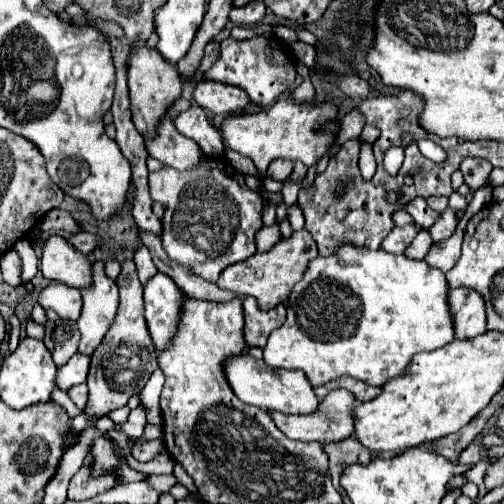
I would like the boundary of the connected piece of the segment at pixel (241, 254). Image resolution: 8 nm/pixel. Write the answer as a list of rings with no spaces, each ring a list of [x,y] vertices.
[[[202,158],[200,164],[188,172],[178,172],[176,168],[162,166],[162,170],[150,174],[150,196],[152,200],[164,204],[164,218],[162,218],[162,244],[172,260],[186,264],[198,276],[216,282],[222,268],[246,260],[256,254],[254,236],[262,228],[262,206],[264,200],[260,194],[246,186],[244,174],[236,172],[230,162],[216,160],[216,158]]]

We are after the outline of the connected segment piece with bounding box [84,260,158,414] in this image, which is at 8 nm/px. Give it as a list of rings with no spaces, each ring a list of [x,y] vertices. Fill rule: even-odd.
[[[132,260],[122,262],[120,276],[114,280],[120,292],[120,304],[116,318],[100,342],[100,346],[90,356],[90,372],[88,372],[88,388],[90,388],[90,400],[86,406],[86,414],[108,414],[116,408],[126,406],[130,396],[136,396],[142,392],[144,384],[150,380],[150,374],[158,368],[156,362],[156,346],[148,334],[146,320],[142,316],[142,284],[136,274],[136,266]],[[102,364],[112,364],[112,370],[102,368]]]

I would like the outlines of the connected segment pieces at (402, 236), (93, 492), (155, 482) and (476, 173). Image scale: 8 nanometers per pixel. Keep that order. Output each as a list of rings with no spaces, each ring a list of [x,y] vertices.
[[[410,224],[410,226],[402,226],[402,228],[394,228],[386,240],[382,242],[382,250],[392,252],[392,254],[404,254],[406,246],[414,240],[414,236],[418,234],[420,226],[418,224]]]
[[[84,464],[70,480],[68,500],[74,500],[74,502],[88,500],[88,498],[94,498],[102,492],[108,492],[114,486],[116,484],[114,484],[114,480],[110,480],[110,476],[106,476],[106,480],[94,480],[94,476],[90,476],[90,470]]]
[[[152,474],[152,476],[148,476],[146,482],[148,482],[152,488],[160,490],[160,492],[168,492],[178,480],[174,478],[174,474],[164,474],[164,476],[156,476],[156,474]]]
[[[466,158],[466,160],[462,160],[460,170],[464,174],[466,184],[472,190],[478,190],[480,186],[484,186],[488,182],[488,176],[492,172],[492,164],[488,160],[480,160],[480,158]]]

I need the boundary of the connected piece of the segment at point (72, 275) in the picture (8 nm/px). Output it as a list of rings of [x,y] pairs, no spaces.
[[[52,236],[42,252],[40,270],[44,278],[60,282],[64,286],[84,290],[92,286],[92,262],[88,256],[78,252],[76,248],[70,248],[64,238]]]

